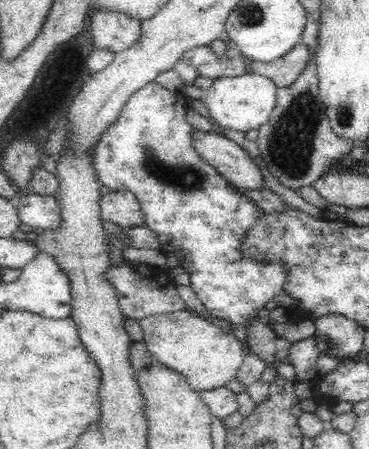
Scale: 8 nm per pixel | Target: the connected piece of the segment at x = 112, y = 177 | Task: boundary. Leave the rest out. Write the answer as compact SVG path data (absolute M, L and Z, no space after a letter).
M153 80L136 91L125 102L117 120L101 132L99 140L92 146L92 165L97 180L112 191L131 191L138 198L145 225L157 233L160 249L174 253L181 266L189 273L190 290L201 301L205 310L215 318L229 324L245 324L258 319L257 312L263 310L284 292L286 267L279 262L254 262L242 258L242 242L249 229L266 215L242 191L229 182L220 172L206 164L194 151L195 128L187 121L189 99L182 90L171 92Z

